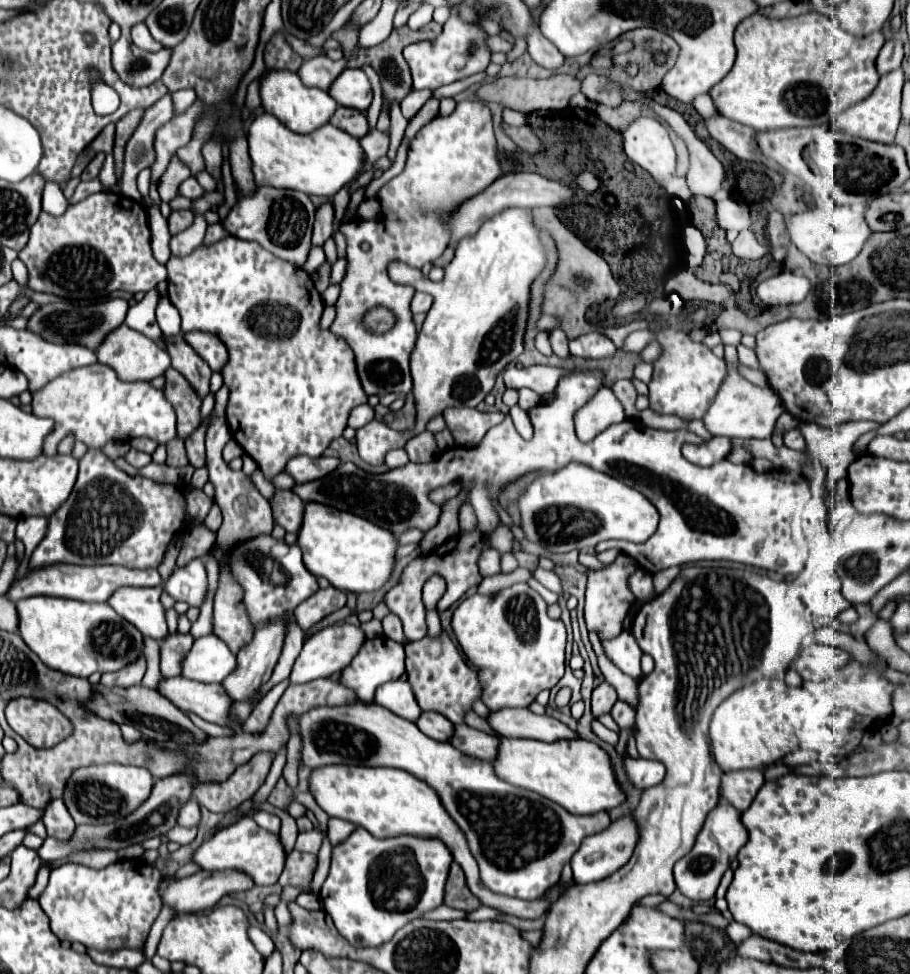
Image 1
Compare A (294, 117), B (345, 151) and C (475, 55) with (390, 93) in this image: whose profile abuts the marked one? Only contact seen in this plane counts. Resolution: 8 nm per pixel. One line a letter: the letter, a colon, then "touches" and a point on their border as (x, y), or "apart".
A: apart
B: apart
C: touches (413, 43)

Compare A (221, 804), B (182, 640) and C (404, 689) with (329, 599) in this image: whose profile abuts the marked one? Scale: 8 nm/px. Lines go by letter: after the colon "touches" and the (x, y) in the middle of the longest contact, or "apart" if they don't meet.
A: apart
B: apart
C: apart

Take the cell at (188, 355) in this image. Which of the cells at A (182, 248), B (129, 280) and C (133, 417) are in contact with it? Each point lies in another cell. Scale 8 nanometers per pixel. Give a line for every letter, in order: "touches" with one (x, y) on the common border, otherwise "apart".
A: apart
B: apart
C: apart

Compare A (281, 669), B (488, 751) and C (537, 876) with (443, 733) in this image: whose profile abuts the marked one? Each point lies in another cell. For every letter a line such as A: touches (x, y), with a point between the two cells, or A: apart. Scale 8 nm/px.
A: apart
B: touches (452, 732)
C: touches (428, 735)

